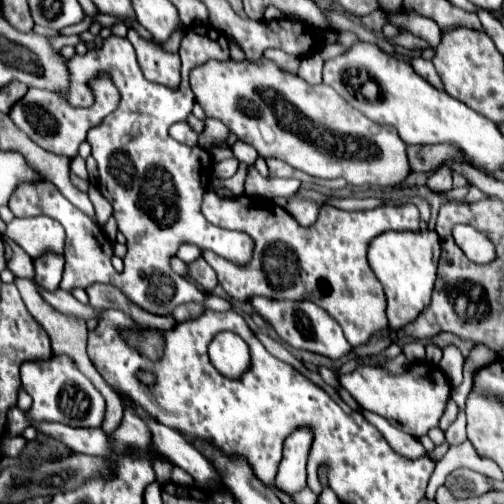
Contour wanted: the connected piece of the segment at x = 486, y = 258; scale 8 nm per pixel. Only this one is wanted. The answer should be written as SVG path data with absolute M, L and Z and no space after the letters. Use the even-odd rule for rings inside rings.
M462 224L462 226L452 228L452 238L460 244L462 252L472 262L488 264L488 262L492 262L496 258L494 244L482 232L476 232L476 228L472 228L472 226Z

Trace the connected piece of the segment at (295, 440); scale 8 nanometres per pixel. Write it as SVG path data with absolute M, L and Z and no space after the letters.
M300 428L292 432L284 442L284 458L280 462L278 476L274 480L274 486L296 494L302 488L306 488L306 460L312 444L312 432L308 428Z

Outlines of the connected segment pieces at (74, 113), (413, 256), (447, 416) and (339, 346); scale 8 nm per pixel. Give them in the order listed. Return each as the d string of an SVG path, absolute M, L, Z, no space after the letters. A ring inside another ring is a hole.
M106 74L91 80L90 86L94 100L96 100L94 106L90 106L90 108L74 108L72 104L68 104L68 100L64 100L62 96L58 96L54 92L30 88L28 94L18 104L14 104L10 118L32 142L40 144L44 150L74 158L78 154L78 146L86 140L88 130L94 128L96 124L102 124L102 120L110 112L114 112L118 106L118 90L114 88L114 84L108 80Z
M436 230L418 232L384 232L376 236L368 248L368 262L384 286L388 300L388 322L390 329L400 330L410 324L430 304L432 288L436 282L436 266L440 260L440 238Z
M450 400L448 402L448 406L446 406L446 412L444 412L444 416L442 416L442 420L439 422L439 427L442 432L456 420L456 416L458 416L458 406Z
M254 296L248 302L278 332L278 336L292 348L316 352L330 360L340 360L342 356L346 356L352 350L348 340L344 340L344 332L342 332L340 324L336 324L336 320L332 320L332 316L328 316L328 312L320 310L316 304L312 304L308 300L290 302L290 300L270 300L270 298Z

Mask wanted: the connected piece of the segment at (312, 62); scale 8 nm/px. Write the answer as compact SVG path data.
M318 54L306 56L300 62L298 76L302 76L308 84L320 84L322 82L322 66L324 66L324 60Z

